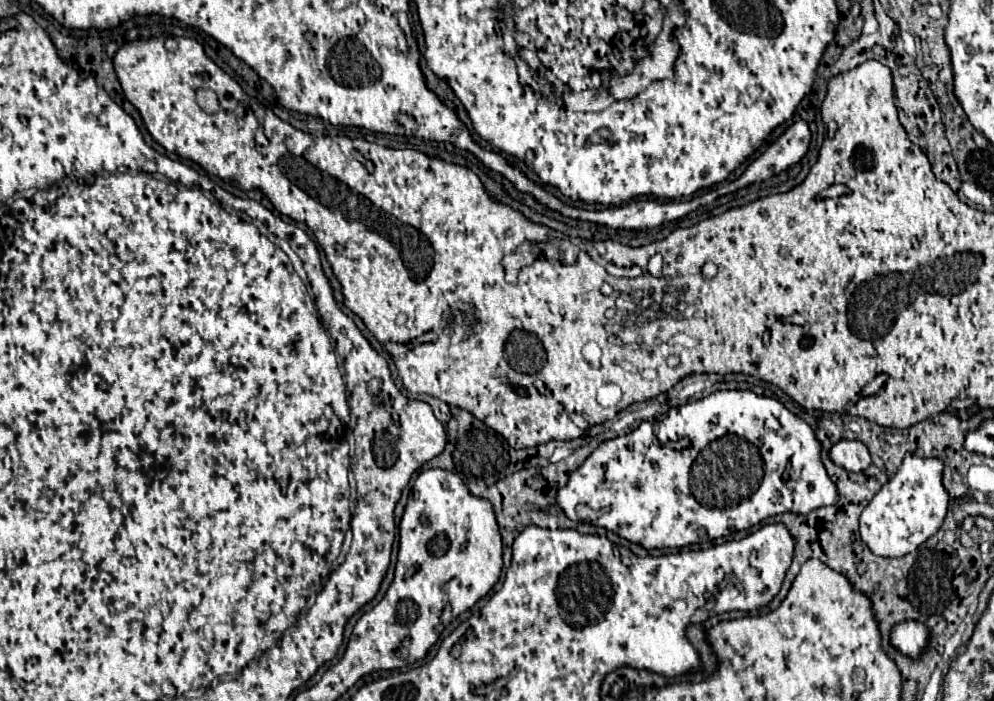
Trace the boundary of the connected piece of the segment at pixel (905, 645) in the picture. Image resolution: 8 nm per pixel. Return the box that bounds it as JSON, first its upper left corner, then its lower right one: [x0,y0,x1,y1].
[890,620,928,658]

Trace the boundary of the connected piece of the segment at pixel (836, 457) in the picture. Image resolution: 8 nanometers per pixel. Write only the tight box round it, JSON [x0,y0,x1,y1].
[830,440,872,472]

